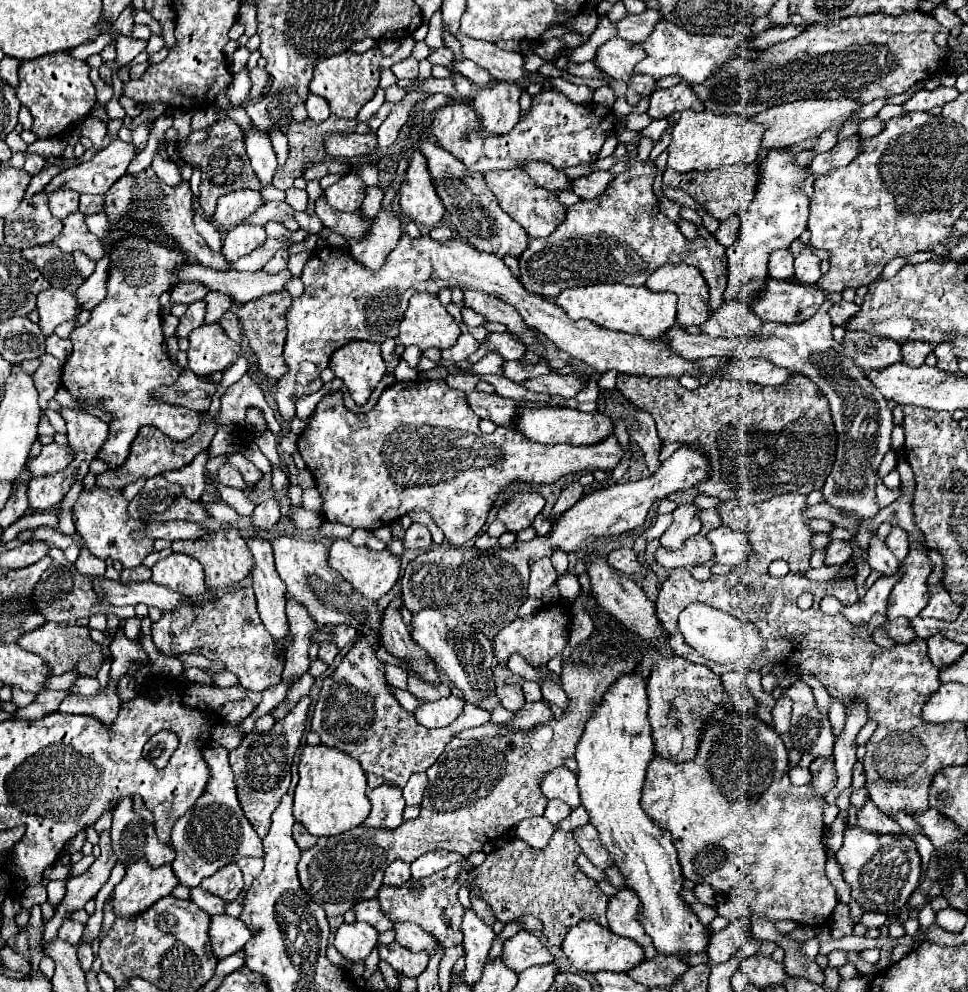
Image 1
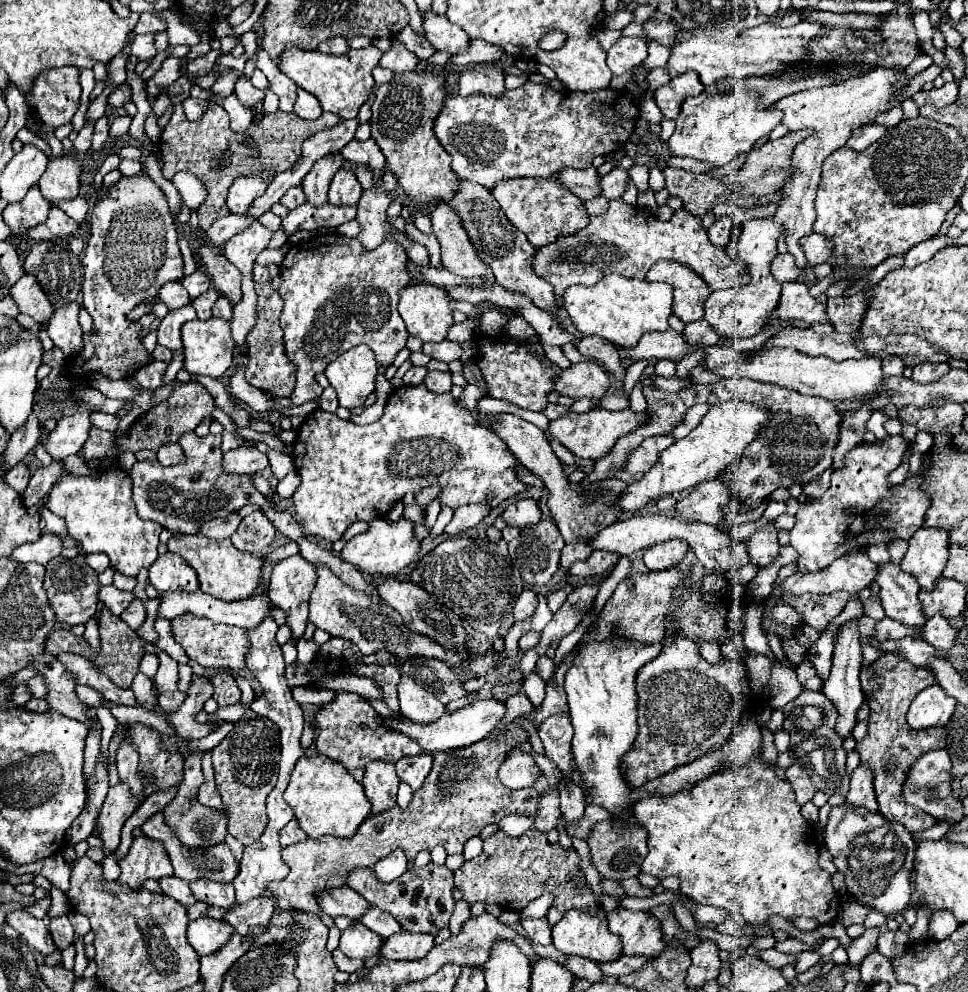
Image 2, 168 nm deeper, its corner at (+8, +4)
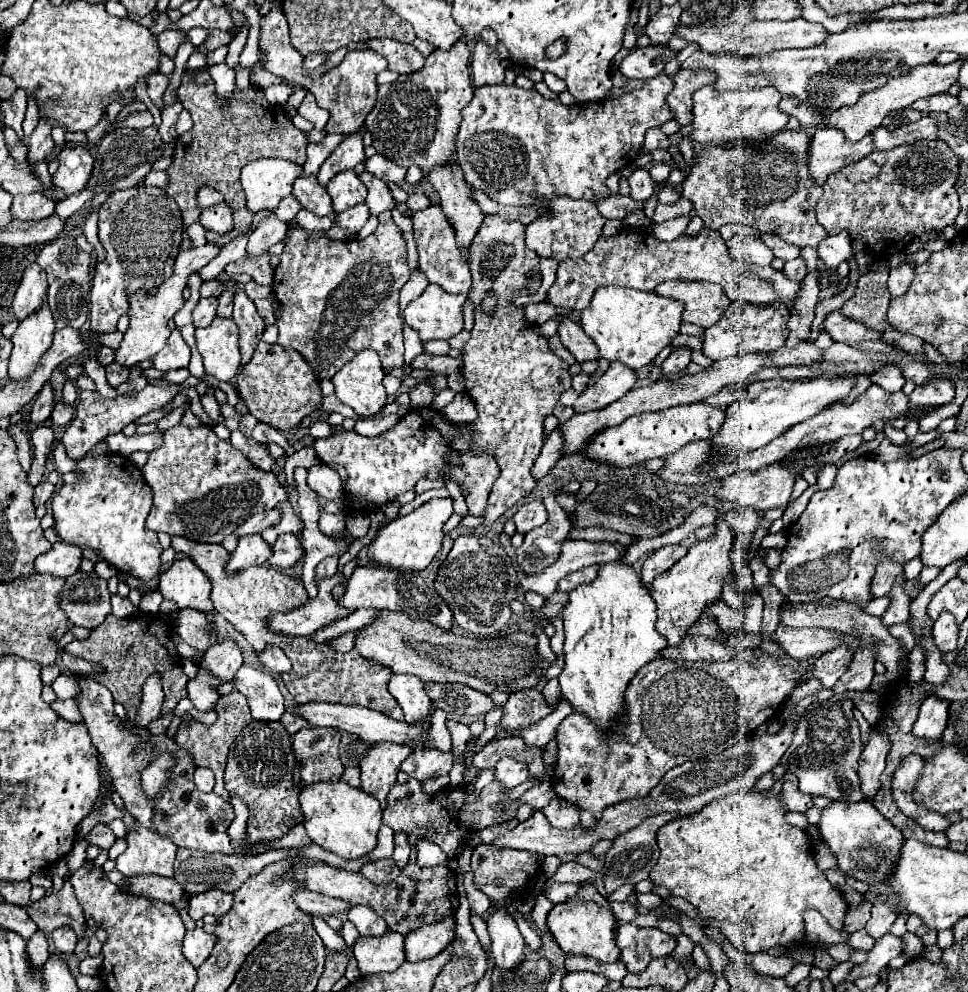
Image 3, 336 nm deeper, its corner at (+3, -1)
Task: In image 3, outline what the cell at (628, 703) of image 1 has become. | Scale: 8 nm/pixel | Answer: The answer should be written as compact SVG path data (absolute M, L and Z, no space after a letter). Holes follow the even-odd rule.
M622 561L600 565L598 577L588 585L578 585L570 593L570 601L564 607L566 665L558 677L562 699L566 699L576 713L586 715L606 737L614 737L616 727L620 727L620 721L626 721L622 711L626 711L624 693L628 683L634 679L634 675L642 665L656 659L668 647L666 639L662 639L662 635L658 635L658 631L654 629L654 623L656 623L656 603L650 599L648 591L636 577L634 569L626 567Z

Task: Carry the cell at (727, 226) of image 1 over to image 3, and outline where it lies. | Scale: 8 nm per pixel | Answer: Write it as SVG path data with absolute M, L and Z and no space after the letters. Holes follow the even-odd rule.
M736 233L732 239L728 239L726 247L730 257L742 263L770 265L774 259L774 253L758 237L744 235L744 233Z

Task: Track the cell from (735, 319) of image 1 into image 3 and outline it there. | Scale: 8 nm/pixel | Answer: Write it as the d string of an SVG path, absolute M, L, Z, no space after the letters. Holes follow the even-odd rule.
M680 345L680 347L676 347L676 349L668 355L668 359L662 363L662 373L664 373L666 377L670 377L670 375L674 375L674 373L680 373L690 361L692 361L692 349L690 349L688 345Z

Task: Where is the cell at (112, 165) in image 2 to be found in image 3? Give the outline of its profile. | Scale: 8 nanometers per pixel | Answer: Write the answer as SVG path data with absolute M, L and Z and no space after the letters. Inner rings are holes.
M93 210L87 216L86 222L83 227L83 234L91 243L96 251L97 262L103 261L106 257L106 252L102 247L98 237L98 210Z

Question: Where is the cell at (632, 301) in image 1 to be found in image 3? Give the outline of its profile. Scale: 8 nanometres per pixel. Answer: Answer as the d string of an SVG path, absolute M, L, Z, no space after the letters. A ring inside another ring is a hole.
M600 287L590 305L580 313L584 333L596 343L600 357L620 361L630 369L650 365L652 359L678 335L682 323L682 303L656 293L644 293L626 287Z

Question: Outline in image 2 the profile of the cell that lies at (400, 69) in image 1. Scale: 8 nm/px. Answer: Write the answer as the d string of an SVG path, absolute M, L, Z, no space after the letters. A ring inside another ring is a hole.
M397 38L391 40L391 50L387 50L379 62L381 68L389 68L393 72L407 72L407 70L413 70L417 66L419 58L409 52L403 42L399 42Z

